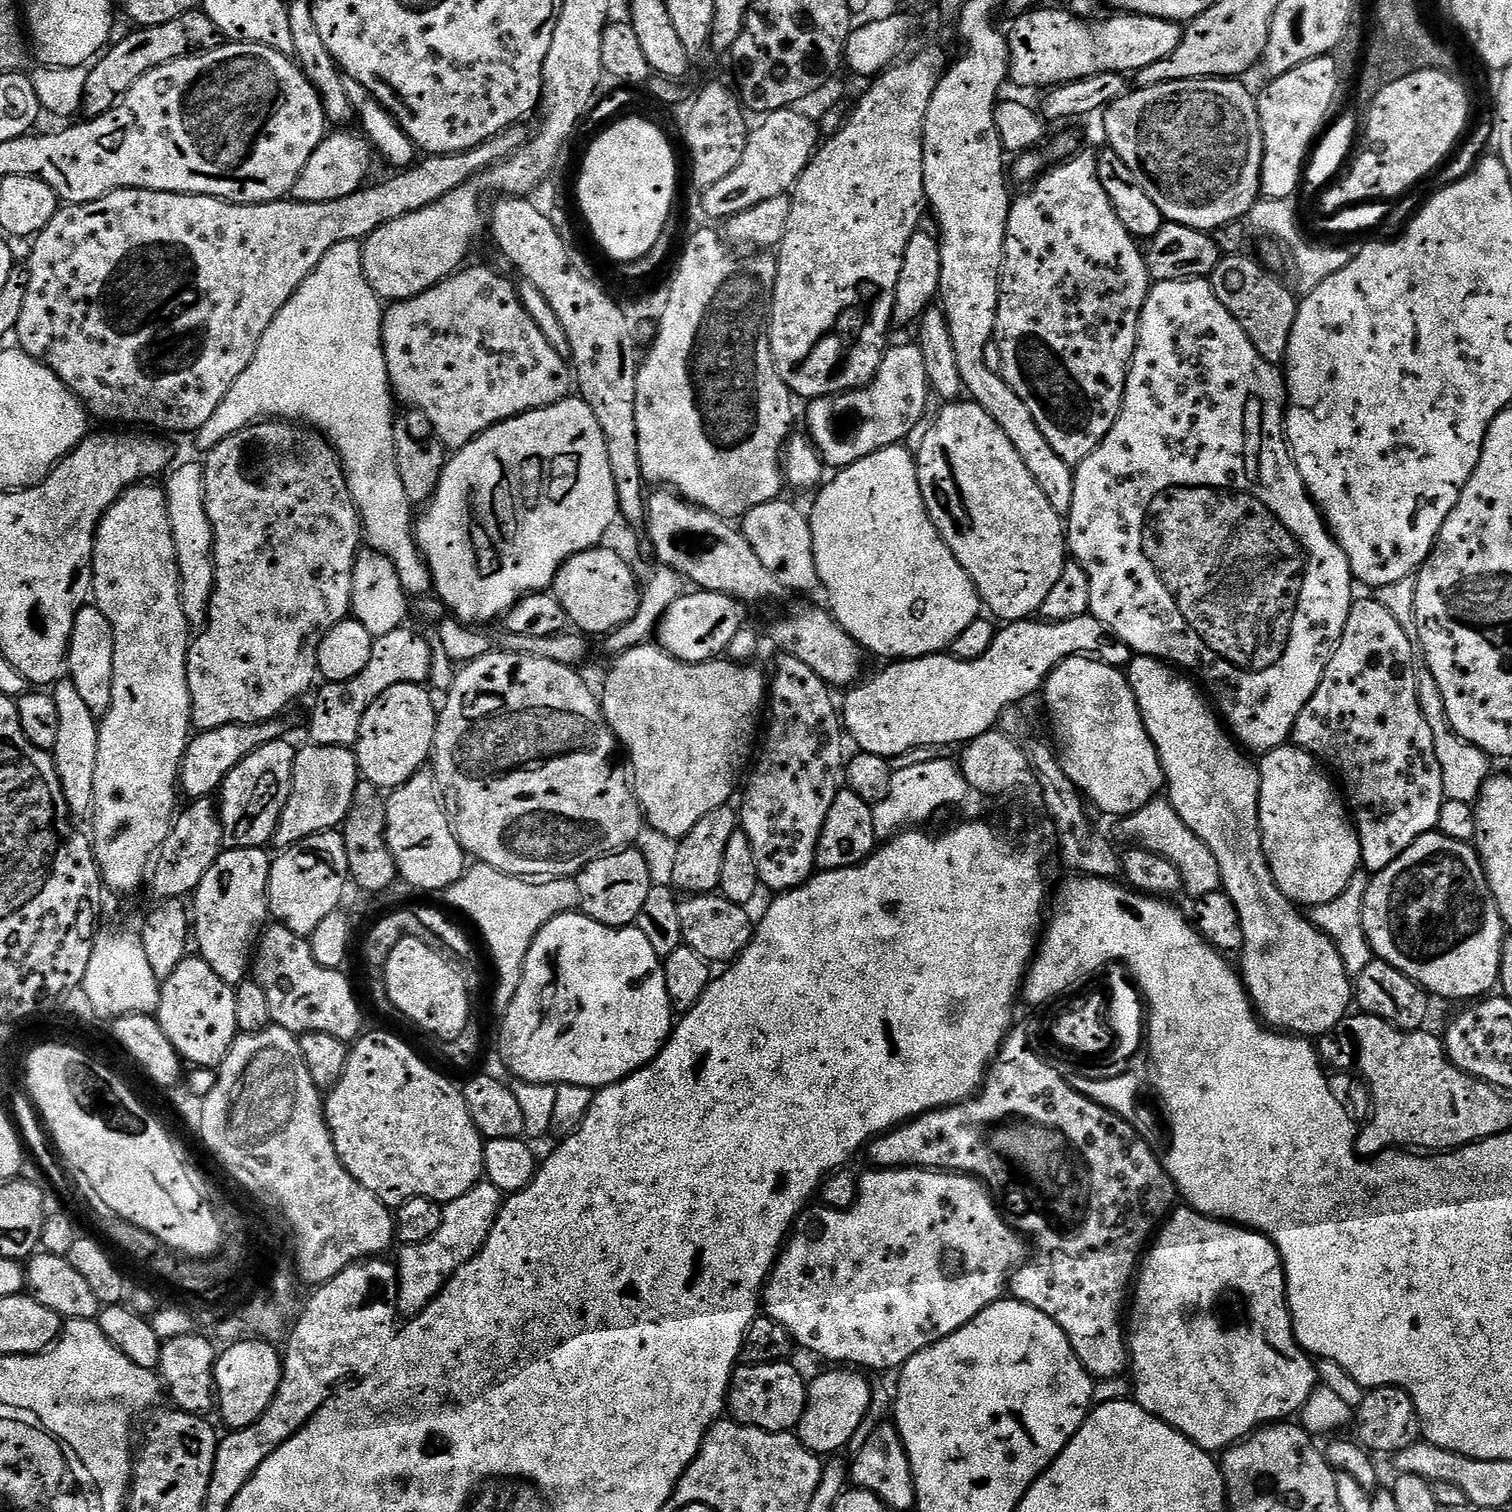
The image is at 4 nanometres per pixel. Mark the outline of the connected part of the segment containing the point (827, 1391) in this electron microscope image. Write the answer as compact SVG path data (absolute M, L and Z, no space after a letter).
M860 1370L844 1371L848 1372L824 1372L808 1384L808 1397L798 1425L798 1435L800 1441L814 1453L836 1454L839 1448L847 1449L850 1438L854 1438L854 1430L862 1426L866 1410L870 1410L874 1403L872 1388L864 1377L867 1375Z

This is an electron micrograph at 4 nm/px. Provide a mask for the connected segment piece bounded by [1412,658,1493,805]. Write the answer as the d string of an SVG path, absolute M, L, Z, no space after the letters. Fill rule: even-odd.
M1423 658L1417 659L1412 669L1418 690L1418 706L1426 722L1430 722L1430 731L1434 734L1434 754L1438 754L1438 766L1442 766L1444 799L1475 805L1482 786L1493 771L1493 761L1482 750L1478 750L1478 746L1463 740L1450 726L1446 718L1446 702L1442 702L1442 690L1438 690L1438 682L1434 682L1434 674L1430 674L1427 662Z

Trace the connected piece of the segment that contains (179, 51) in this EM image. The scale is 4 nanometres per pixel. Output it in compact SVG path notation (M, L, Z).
M193 10L170 22L162 22L158 26L150 26L149 28L137 27L132 31L136 32L122 37L120 41L117 39L88 68L84 97L80 103L85 117L101 116L111 108L115 108L118 98L128 92L130 86L134 86L134 82L138 82L138 78L142 78L142 74L154 70L166 62L174 62L183 56L209 52L220 47L222 43L218 26L214 26L214 22L210 22L210 18L203 10Z

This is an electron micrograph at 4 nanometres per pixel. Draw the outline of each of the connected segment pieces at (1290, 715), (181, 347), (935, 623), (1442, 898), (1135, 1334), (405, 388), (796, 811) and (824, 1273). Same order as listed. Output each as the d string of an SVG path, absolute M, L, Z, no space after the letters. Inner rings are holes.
M1207 279L1153 283L1140 315L1140 329L1132 365L1128 368L1120 416L1101 444L1082 463L1075 465L1074 504L1066 517L1066 543L1071 559L1080 564L1082 570L1086 570L1086 578L1090 578L1090 615L1122 638L1133 653L1163 660L1191 674L1206 692L1208 687L1207 695L1231 735L1249 753L1257 754L1273 752L1289 743L1298 714L1306 702L1310 702L1314 690L1318 690L1328 660L1340 643L1354 599L1350 562L1328 531L1319 508L1308 496L1302 474L1298 474L1298 466L1288 450L1284 434L1286 380L1276 372L1279 371L1254 350L1250 338L1246 338L1246 330L1234 322L1234 314L1218 302Z
M520 126L508 128L494 138L458 154L425 155L407 170L392 174L396 176L390 177L389 180L384 180L381 184L369 183L360 191L346 198L338 198L334 202L297 204L295 200L285 198L269 204L231 204L228 200L219 200L213 196L183 196L180 192L120 188L117 192L106 194L94 202L64 204L57 207L54 218L50 218L48 225L31 241L32 253L26 261L30 282L26 285L26 302L22 302L22 315L18 317L18 326L14 333L15 343L21 352L30 354L30 358L48 367L80 399L89 417L96 419L97 416L98 419L105 420L108 423L105 425L108 426L145 424L148 427L145 429L155 430L160 434L165 434L164 432L195 434L214 414L214 410L218 410L226 394L230 394L234 382L238 382L238 374L242 374L242 370L250 366L258 350L258 342L262 342L262 334L266 334L278 310L286 306L286 302L296 293L298 286L302 286L302 282L316 269L318 262L322 262L326 250L338 246L338 242L363 241L374 230L378 230L378 226L386 222L394 222L394 218L414 214L414 210L422 210L446 198L450 190L458 190L458 186L472 180L479 172L486 171L499 160L504 160L518 151L526 143L526 132L522 129L523 127Z
M892 444L888 448L878 450L866 458L854 462L848 468L839 469L833 476L836 477L830 482L828 480L815 493L815 496L817 495L816 505L813 506L812 512L810 511L812 541L814 542L814 562L816 563L818 578L820 579L819 587L822 589L822 592L824 588L825 594L828 595L826 604L831 611L832 619L842 626L842 630L846 630L846 634L850 634L850 638L854 638L859 642L865 653L871 655L873 652L876 656L888 656L884 658L917 660L920 656L935 656L943 653L945 649L952 645L954 638L958 638L958 634L962 634L962 630L966 630L966 626L970 626L970 622L974 622L981 615L982 601L976 592L976 587L970 578L970 574L966 574L966 570L962 570L958 558L954 558L954 554L938 534L934 522L930 522L928 511L922 498L920 483L918 482L916 461L913 453L911 451L907 452L904 446L900 444Z
M1438 830L1418 838L1405 852L1398 854L1386 870L1375 873L1369 879L1362 922L1373 953L1379 959L1390 962L1390 966L1402 970L1402 974L1409 976L1433 997L1472 1002L1497 987L1500 951L1506 939L1506 929L1492 897L1484 863L1472 844L1446 838Z
M1187 1206L1177 1207L1169 1215L1155 1233L1150 1247L1143 1253L1142 1263L1134 1280L1134 1291L1130 1296L1130 1311L1126 1316L1126 1339L1130 1373L1132 1372L1130 1383L1136 1404L1142 1406L1142 1410L1146 1410L1154 1418L1181 1432L1190 1442L1194 1442L1209 1454L1216 1454L1216 1451L1219 1453L1231 1448L1233 1444L1239 1444L1261 1426L1284 1422L1295 1417L1318 1386L1316 1368L1312 1365L1315 1364L1313 1357L1300 1347L1296 1340L1296 1332L1292 1329L1292 1311L1288 1308L1284 1263L1280 1261L1278 1250L1272 1245L1271 1240L1251 1228L1204 1216Z
M461 267L460 271L443 280L441 284L435 284L430 290L418 294L409 300L397 300L389 303L384 308L384 321L382 322L382 346L386 358L386 370L388 380L392 384L392 394L397 401L400 400L408 410L420 412L428 420L432 431L442 443L445 449L455 450L465 448L474 438L478 438L486 430L498 426L503 420L509 420L515 416L526 414L530 410L538 410L546 406L554 406L554 402L562 402L569 399L574 388L574 373L569 361L560 356L557 350L550 346L546 335L535 325L534 318L520 304L520 293L517 285L511 284L504 276L499 276L492 268L468 268Z
M783 654L777 655L775 658L777 659L776 669L773 670L772 676L770 672L770 683L766 697L768 733L764 736L764 749L760 752L760 761L757 762L756 769L753 770L752 777L748 780L748 785L746 785L746 780L742 788L744 801L738 804L738 824L750 842L750 850L754 850L754 866L758 866L758 878L761 885L765 889L769 888L772 894L779 894L802 886L807 880L811 880L817 871L816 851L818 850L818 838L822 834L822 826L826 826L826 814L830 814L830 806L834 806L834 798L838 791L836 780L838 784L838 777L841 775L842 765L846 760L846 755L844 756L844 740L846 744L846 736L842 731L842 716L838 711L837 701L836 704L832 701L831 694L833 695L833 693L830 691L830 685L822 678L818 678L818 674L814 674L814 670L810 670L810 666L806 666L803 662L798 662L798 658L790 658Z
M882 1168L868 1170L865 1176L859 1177L860 1189L856 1200L846 1210L812 1206L801 1212L791 1233L768 1276L762 1293L762 1308L771 1320L786 1326L793 1341L800 1344L808 1352L821 1356L824 1360L845 1360L845 1365L855 1366L860 1370L868 1368L903 1368L914 1354L923 1348L929 1348L934 1342L954 1334L966 1322L970 1322L986 1306L1001 1299L1005 1295L1006 1285L1013 1272L1026 1259L1026 1240L1019 1232L1008 1225L1007 1219L996 1209L992 1201L993 1193L986 1187L984 1181L974 1176L965 1176L958 1172L941 1172L926 1168Z

